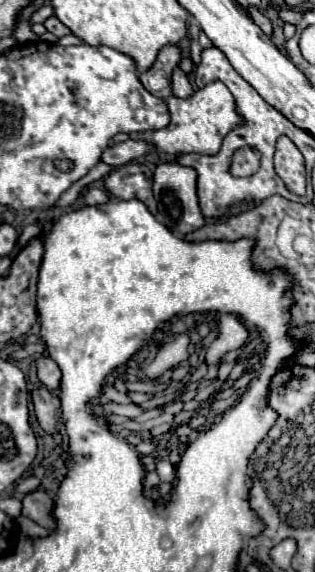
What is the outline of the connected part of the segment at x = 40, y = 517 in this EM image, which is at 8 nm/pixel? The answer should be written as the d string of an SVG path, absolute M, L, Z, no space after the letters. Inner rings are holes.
M37 490L23 498L23 516L31 518L39 526L47 530L55 530L55 518L53 518L53 500L45 496L45 492Z

